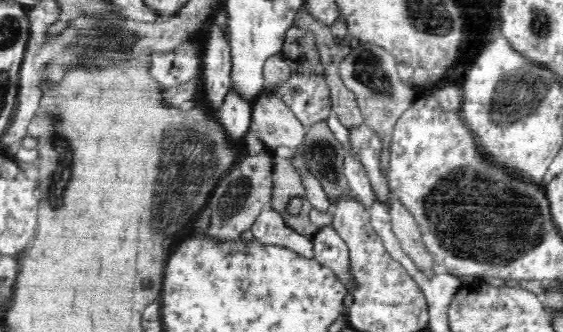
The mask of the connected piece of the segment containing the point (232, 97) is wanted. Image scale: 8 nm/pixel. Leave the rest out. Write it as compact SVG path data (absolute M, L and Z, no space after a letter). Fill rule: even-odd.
M229 88L223 100L218 111L220 123L232 140L242 140L250 127L252 107L232 88Z

